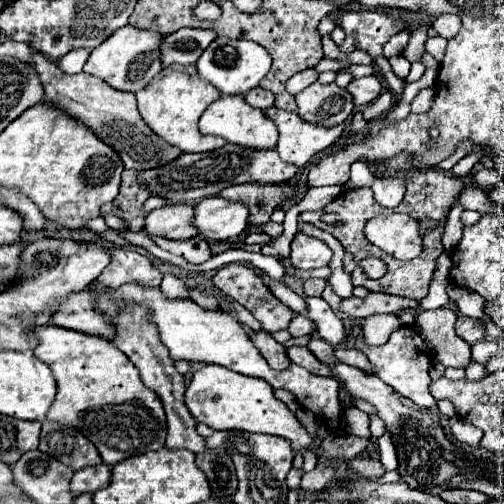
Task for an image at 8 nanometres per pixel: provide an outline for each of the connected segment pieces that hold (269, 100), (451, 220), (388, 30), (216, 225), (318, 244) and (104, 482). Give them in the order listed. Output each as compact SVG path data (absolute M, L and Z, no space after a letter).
M263 88L251 90L249 94L245 94L245 100L247 100L247 104L251 104L253 108L259 108L259 110L267 110L273 106L273 94L269 94Z
M457 204L447 212L445 216L445 228L443 228L443 246L445 250L453 250L453 246L457 246L457 242L461 240L461 232L463 228L459 228L459 216L461 216L463 208L459 208Z
M359 10L359 12L345 12L341 16L339 26L347 34L345 42L341 44L343 52L363 50L371 58L377 58L383 54L383 44L393 34L401 32L405 28L405 22L385 12Z
M221 196L203 198L195 206L193 224L199 234L213 242L225 242L239 236L247 228L247 206L227 202Z
M299 232L291 242L291 264L297 270L315 270L321 266L329 266L333 252L331 248L313 236L305 236Z
M105 464L79 470L71 478L71 494L73 496L81 496L81 494L87 494L87 492L93 494L99 488L109 486L109 478L111 478L111 468L105 466Z

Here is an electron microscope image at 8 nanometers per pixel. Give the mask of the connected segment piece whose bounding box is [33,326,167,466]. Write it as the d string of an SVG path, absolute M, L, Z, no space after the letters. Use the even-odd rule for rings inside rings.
M37 326L33 328L33 334L39 340L33 354L51 368L57 380L57 396L47 412L49 422L59 422L77 428L85 438L95 444L103 462L109 466L149 450L161 450L165 446L167 424L159 396L141 382L133 362L121 350L117 350L111 340L61 326Z

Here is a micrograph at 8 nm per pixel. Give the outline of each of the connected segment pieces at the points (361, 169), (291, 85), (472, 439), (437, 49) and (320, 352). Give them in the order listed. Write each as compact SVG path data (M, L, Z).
M357 160L351 166L351 178L343 184L343 188L359 188L359 186L371 186L375 176L369 170L369 164L365 160Z
M311 68L311 70L303 70L303 72L297 72L295 76L291 76L289 78L289 82L287 82L287 92L289 94L299 94L299 92L303 92L309 84L313 84L315 80L317 80L317 72Z
M457 416L449 418L449 428L451 428L451 434L455 436L455 440L461 444L467 444L467 446L477 446L483 436L483 430L475 428L473 424L469 424Z
M441 36L427 38L427 42L425 42L425 50L427 50L429 54L433 54L437 60L441 60L441 58L443 58L445 48L447 48L447 40L445 40L445 38L441 38Z
M313 336L313 338L309 340L307 348L309 348L319 360L323 360L323 362L327 362L327 364L335 364L335 362L337 362L337 360L333 358L333 346L331 346L329 342L325 342L323 338L319 338L319 336Z

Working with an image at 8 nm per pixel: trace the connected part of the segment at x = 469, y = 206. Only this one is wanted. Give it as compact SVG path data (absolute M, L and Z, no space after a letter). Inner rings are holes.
M465 186L459 196L457 196L457 204L463 206L465 210L477 210L477 212L493 212L493 210L503 210L501 204L495 204L481 188L475 186Z

